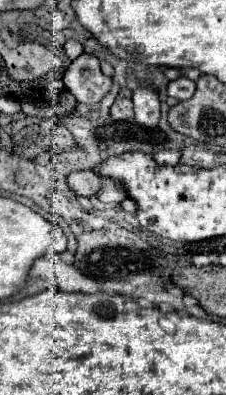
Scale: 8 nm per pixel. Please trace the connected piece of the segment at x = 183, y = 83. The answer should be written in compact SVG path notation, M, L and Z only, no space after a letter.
M178 77L178 79L174 79L174 81L168 83L168 95L176 97L180 101L190 99L194 95L194 89L196 89L196 83L190 81L188 77Z

